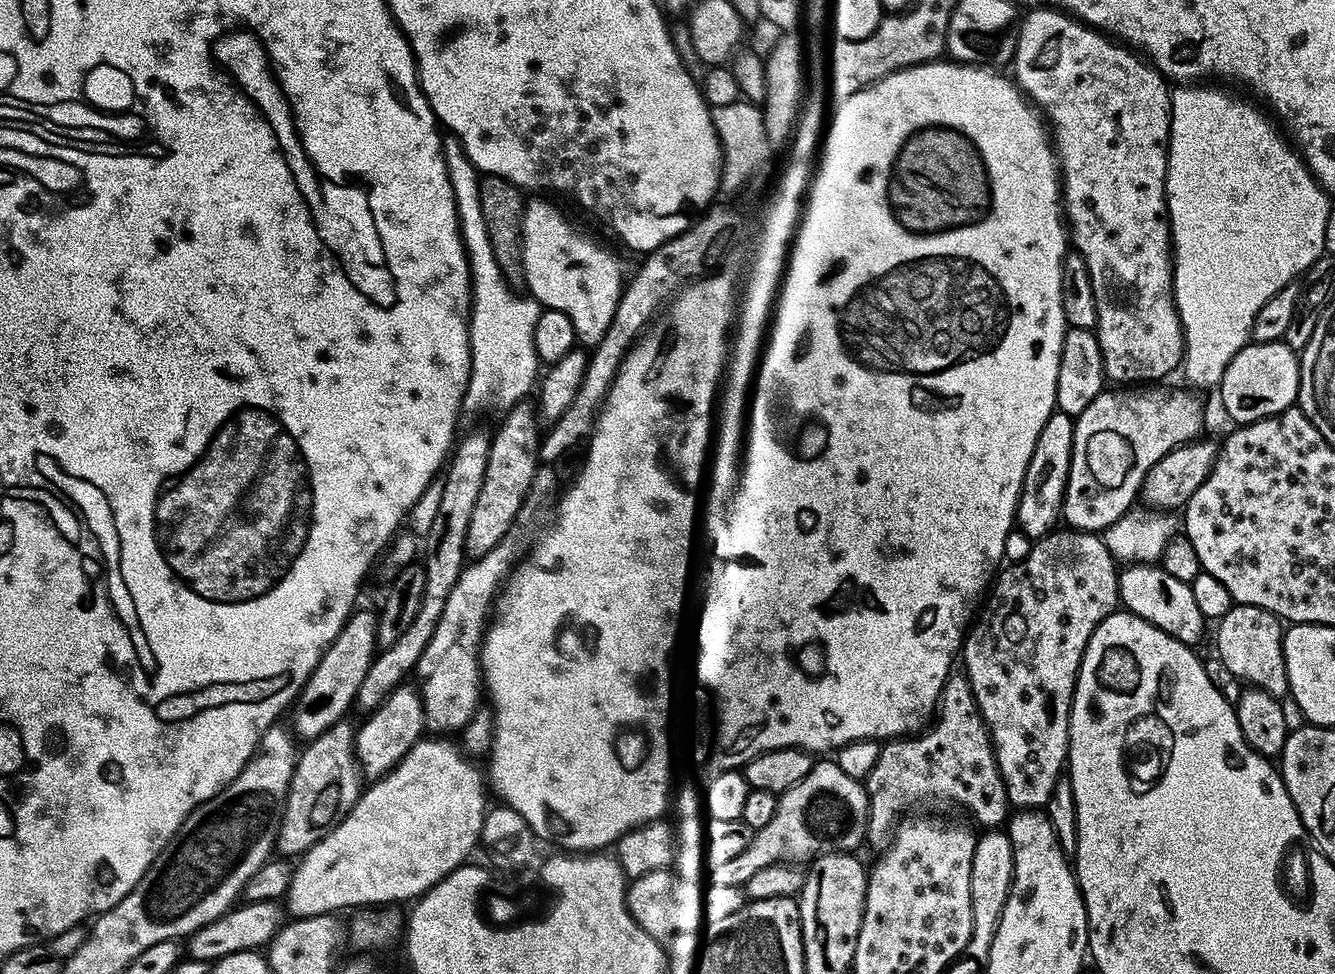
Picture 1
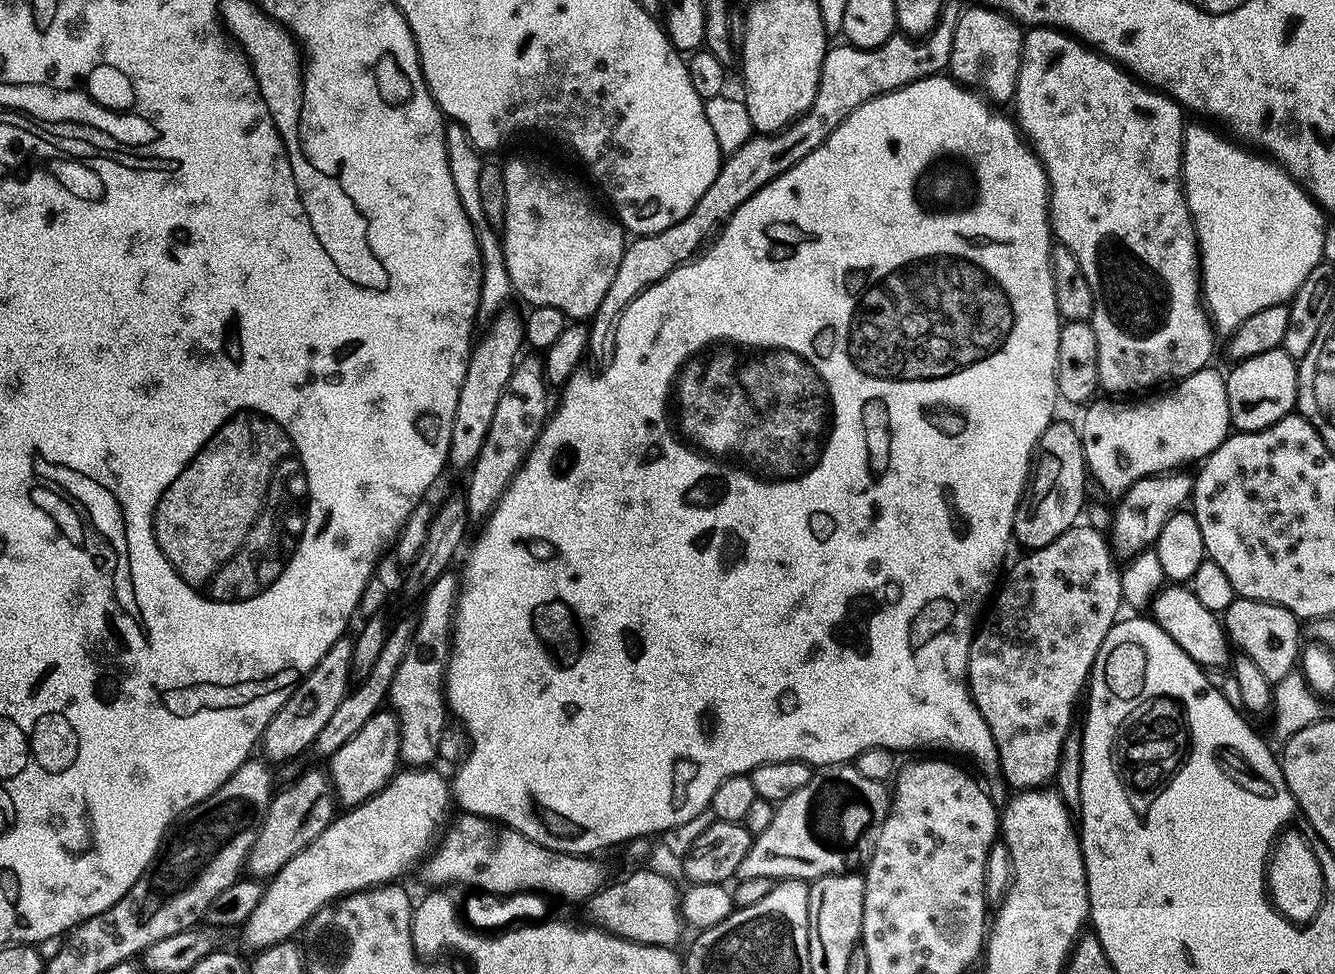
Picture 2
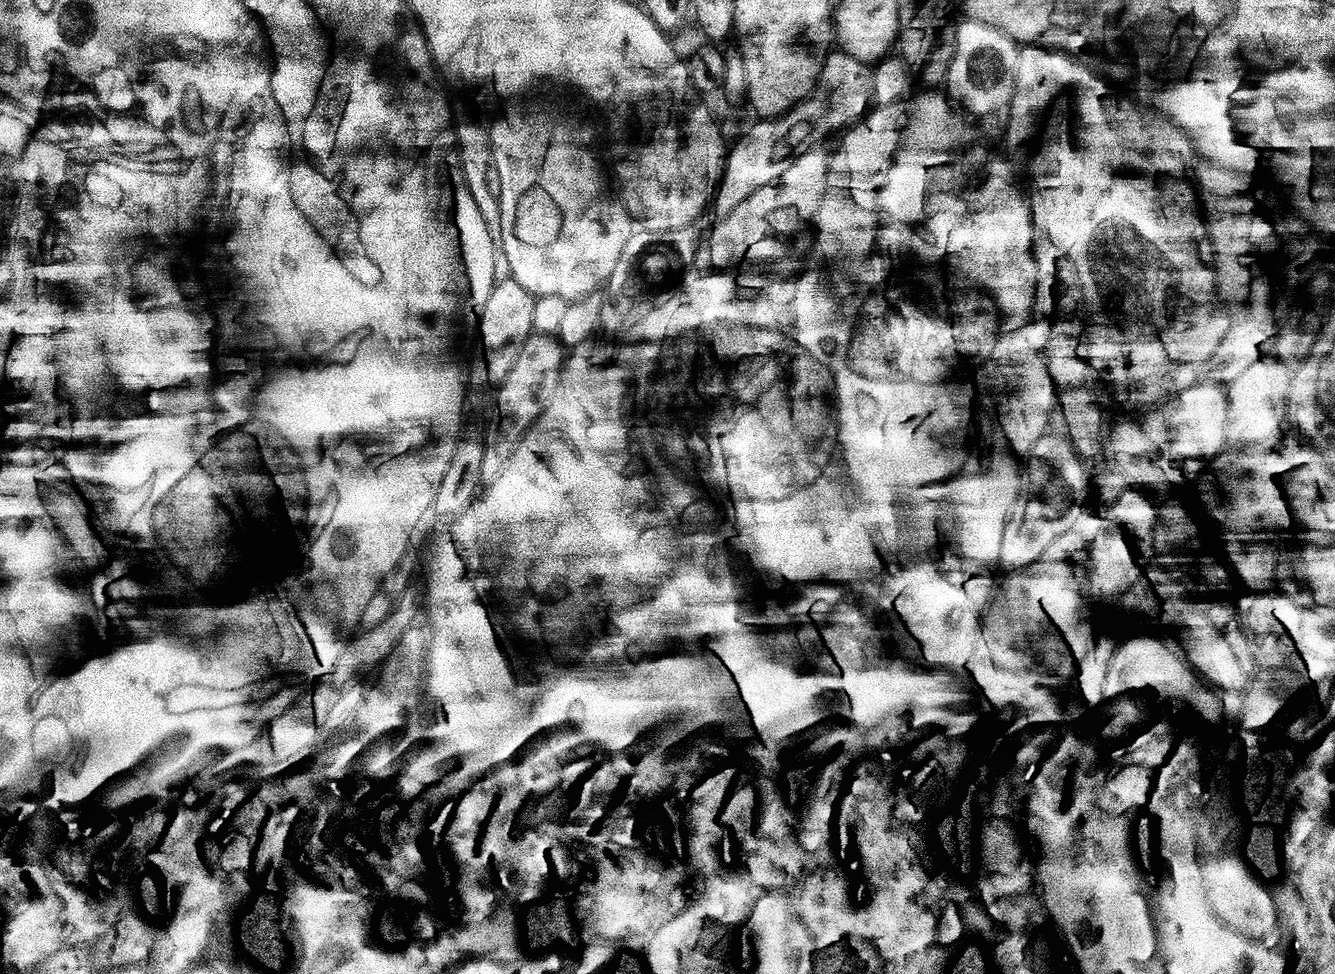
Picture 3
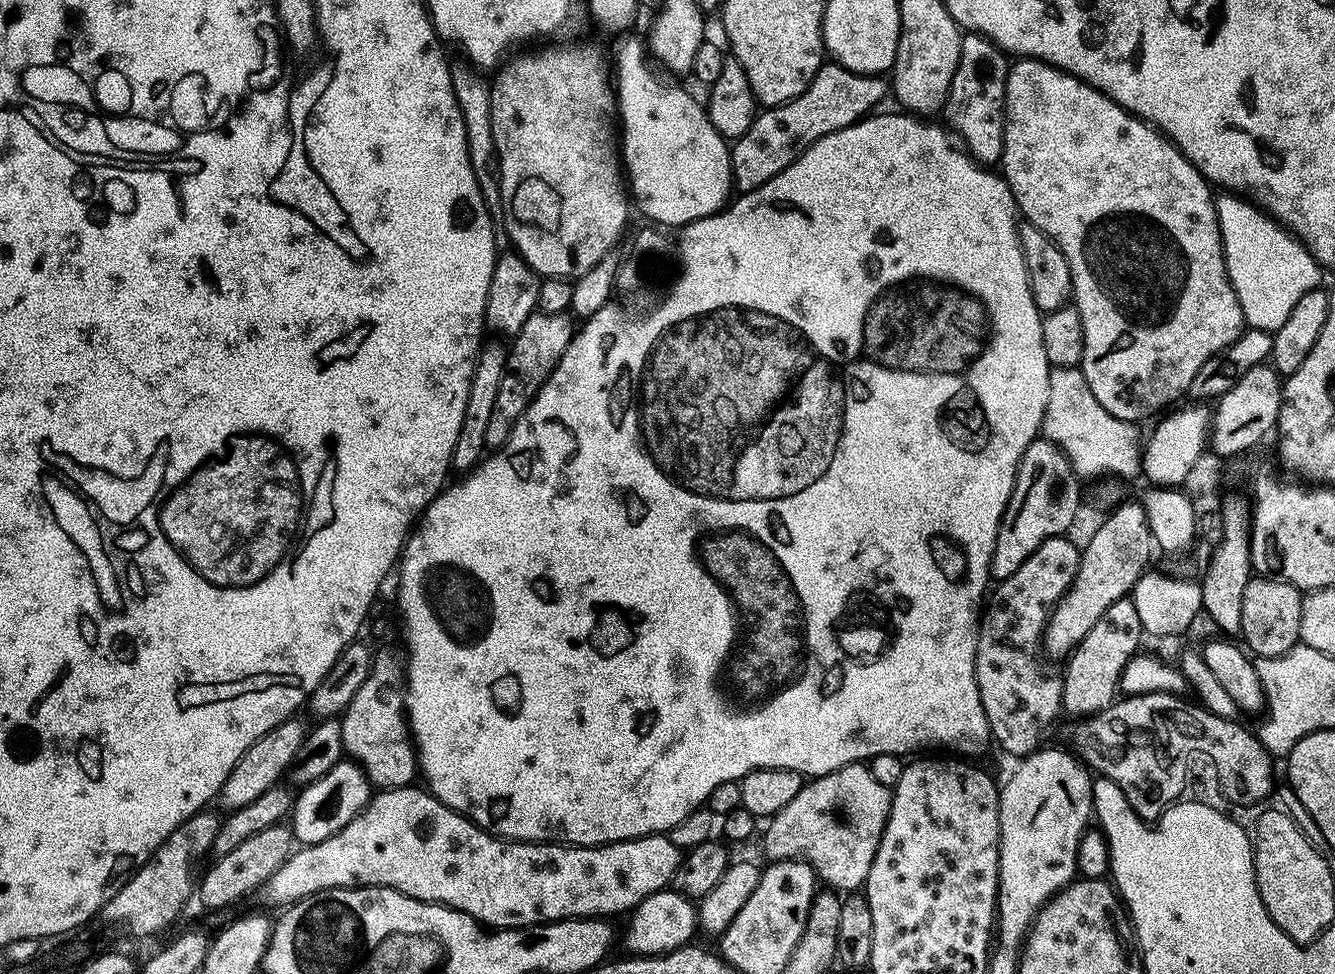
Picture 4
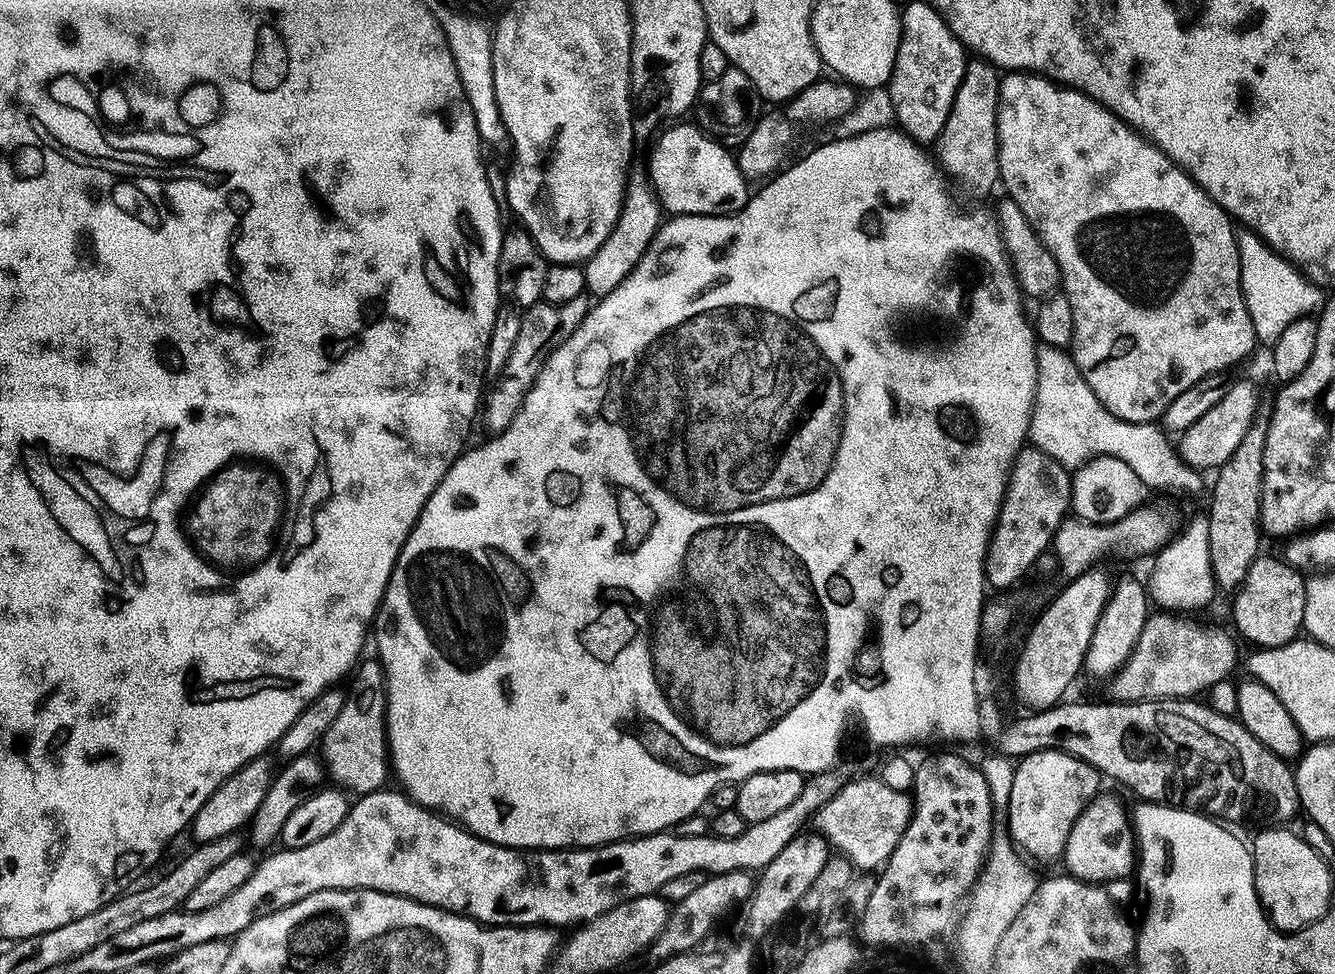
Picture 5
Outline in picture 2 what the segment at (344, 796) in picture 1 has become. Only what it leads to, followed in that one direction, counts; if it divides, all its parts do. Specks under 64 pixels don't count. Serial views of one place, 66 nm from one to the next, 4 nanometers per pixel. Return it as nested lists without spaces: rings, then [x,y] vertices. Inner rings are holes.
[[[308,772],[297,784],[292,784],[284,793],[273,799],[268,816],[260,827],[260,837],[254,850],[248,855],[246,872],[260,882],[271,881],[298,854],[302,854],[337,819],[338,801],[333,791],[329,773]]]

